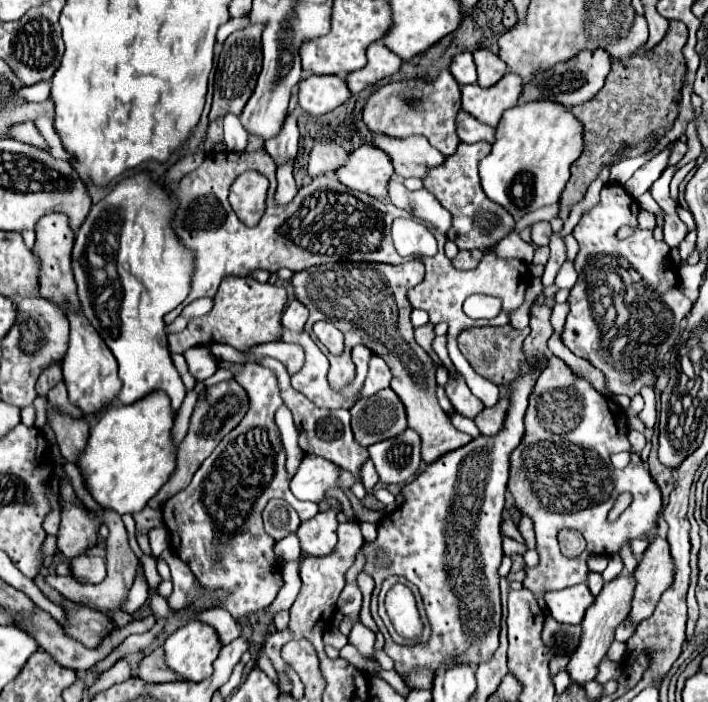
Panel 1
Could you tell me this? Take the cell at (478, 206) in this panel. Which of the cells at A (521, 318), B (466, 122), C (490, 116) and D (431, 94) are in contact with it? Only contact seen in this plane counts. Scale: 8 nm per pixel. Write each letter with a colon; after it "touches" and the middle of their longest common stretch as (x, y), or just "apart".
A: apart
B: touches (477, 142)
C: apart
D: touches (454, 152)

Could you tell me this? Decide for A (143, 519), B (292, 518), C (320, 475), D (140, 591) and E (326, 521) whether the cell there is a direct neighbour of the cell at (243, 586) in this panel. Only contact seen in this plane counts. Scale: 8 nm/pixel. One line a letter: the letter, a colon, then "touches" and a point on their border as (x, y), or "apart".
A: touches (162, 516)
B: touches (265, 506)
C: touches (301, 496)
D: apart
E: touches (312, 516)

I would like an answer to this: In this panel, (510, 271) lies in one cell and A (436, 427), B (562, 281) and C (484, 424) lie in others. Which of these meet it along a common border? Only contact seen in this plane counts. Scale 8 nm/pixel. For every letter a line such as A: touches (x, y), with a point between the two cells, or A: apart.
A: touches (417, 284)
B: apart
C: touches (493, 406)

